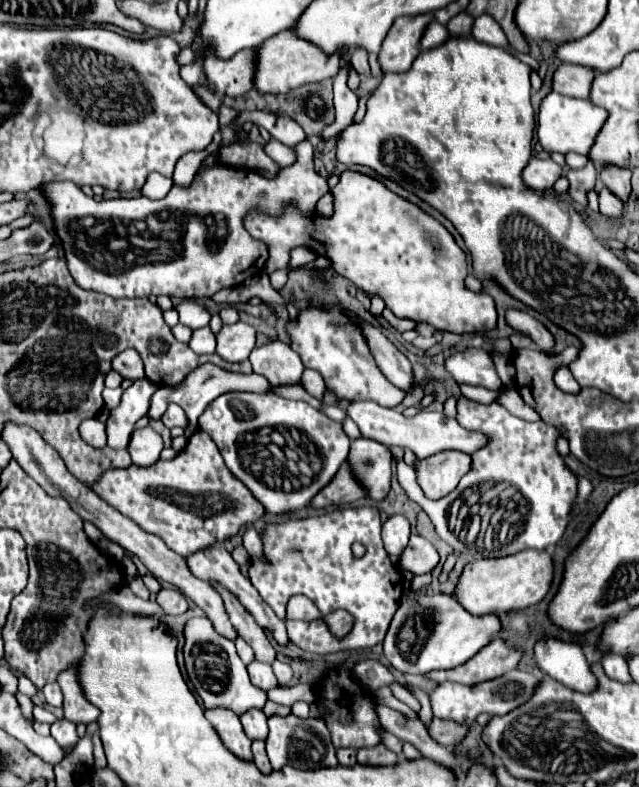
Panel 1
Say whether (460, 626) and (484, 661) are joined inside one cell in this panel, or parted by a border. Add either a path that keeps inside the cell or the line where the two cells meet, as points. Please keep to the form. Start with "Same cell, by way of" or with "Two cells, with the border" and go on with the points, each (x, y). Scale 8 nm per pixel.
Two cells, with the border (426, 675), (433, 670), (457, 668), (457, 666), (465, 664), (487, 644), (490, 644), (493, 638), (500, 635)

